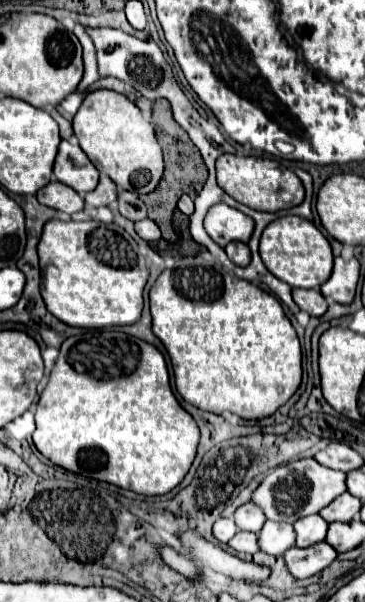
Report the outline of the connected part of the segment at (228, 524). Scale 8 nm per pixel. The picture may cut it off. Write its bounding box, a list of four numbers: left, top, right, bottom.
[213,519,237,543]

